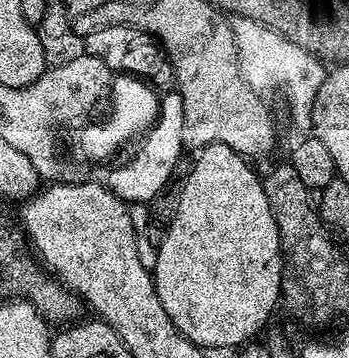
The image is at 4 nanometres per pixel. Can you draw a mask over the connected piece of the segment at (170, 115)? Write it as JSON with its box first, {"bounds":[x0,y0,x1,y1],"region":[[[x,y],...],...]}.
{"bounds":[105,92,185,204],"region":[[[178,92],[163,94],[159,100],[159,114],[151,128],[142,135],[141,143],[135,150],[135,155],[128,162],[123,162],[120,166],[115,166],[105,177],[105,184],[115,195],[125,203],[142,202],[150,204],[153,196],[165,188],[169,176],[177,168],[177,164],[184,157],[185,147],[183,145],[183,125],[185,116],[183,115],[183,105]]]}

